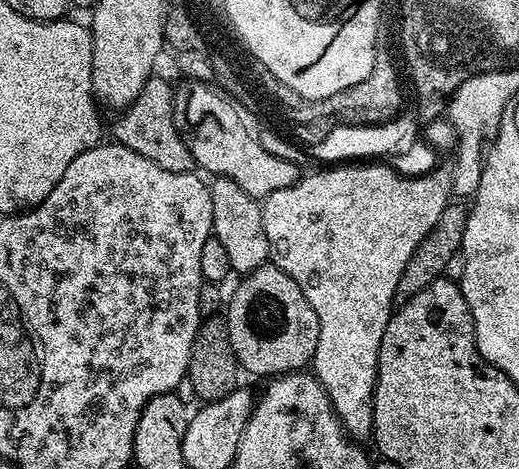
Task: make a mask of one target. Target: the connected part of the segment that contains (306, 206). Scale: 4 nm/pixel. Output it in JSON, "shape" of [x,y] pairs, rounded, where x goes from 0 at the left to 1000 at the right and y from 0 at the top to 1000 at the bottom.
{"shape":[[[659,348],[649,356],[620,356],[617,360],[620,362],[615,369],[597,369],[592,377],[590,371],[576,375],[572,390],[563,399],[547,399],[547,407],[524,407],[524,416],[509,422],[503,431],[509,501],[516,501],[526,563],[574,606],[586,638],[593,638],[601,663],[609,663],[613,729],[601,772],[605,802],[624,825],[636,857],[644,861],[644,881],[669,925],[682,936],[711,934],[721,919],[721,819],[728,806],[732,723],[740,723],[740,697],[748,697],[751,670],[761,657],[763,603],[771,603],[771,586],[778,586],[778,569],[786,569],[786,552],[794,552],[794,535],[802,535],[802,527],[809,527],[817,501],[825,501],[825,493],[832,493],[832,484],[840,484],[840,467],[848,467],[848,458],[855,458],[861,437],[869,435],[875,373],[865,358],[838,356],[829,369],[811,377],[786,377],[767,369],[744,348]]]}

